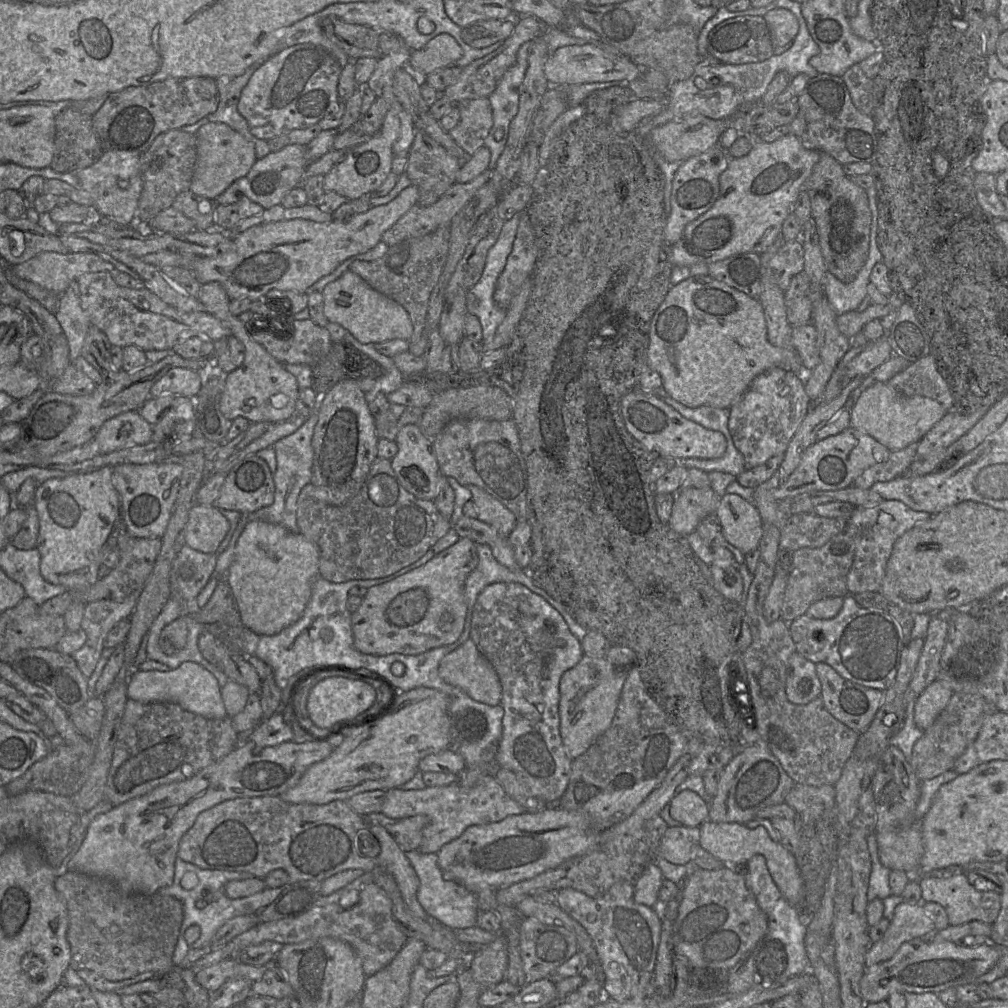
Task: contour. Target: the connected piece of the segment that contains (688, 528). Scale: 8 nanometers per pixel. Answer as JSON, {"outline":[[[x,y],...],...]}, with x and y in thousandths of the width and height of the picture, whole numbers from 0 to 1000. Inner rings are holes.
{"outline":[[[704,483],[675,485],[669,491],[663,522],[678,532],[689,527],[699,512],[708,509],[714,495]]]}

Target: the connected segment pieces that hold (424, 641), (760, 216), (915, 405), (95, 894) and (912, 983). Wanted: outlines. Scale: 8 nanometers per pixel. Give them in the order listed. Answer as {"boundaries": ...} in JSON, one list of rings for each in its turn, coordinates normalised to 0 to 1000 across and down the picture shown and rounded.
{"boundaries":[[[[456,534],[419,562],[389,576],[366,583],[358,600],[348,610],[351,642],[361,649],[373,651],[390,648],[415,650],[430,643],[450,638],[459,627],[463,610],[461,577],[473,560],[472,539],[465,534]]],[[[734,131],[734,135],[740,135],[745,141],[746,147],[744,151],[734,157],[724,157],[721,167],[715,172],[713,176],[713,194],[707,204],[691,217],[685,220],[679,227],[676,236],[668,243],[666,243],[666,259],[669,265],[685,265],[691,261],[704,261],[718,258],[722,255],[733,251],[749,250],[755,252],[759,250],[770,238],[775,235],[775,226],[780,215],[787,210],[789,200],[794,189],[798,187],[798,183],[804,175],[808,164],[813,157],[814,150],[800,148],[794,139],[787,133],[782,132],[767,141],[758,141],[754,135],[738,133]]],[[[868,379],[857,387],[843,406],[843,424],[855,427],[884,448],[912,438],[939,410],[928,397],[916,393],[898,393],[880,380]]],[[[72,864],[57,869],[54,880],[68,909],[68,960],[88,962],[110,974],[141,965],[162,970],[173,963],[171,948],[183,909],[180,894],[156,885],[127,886],[110,872]]],[[[907,931],[896,936],[881,952],[858,961],[853,973],[853,985],[858,995],[881,992],[888,984],[932,985],[965,974],[980,964],[989,954],[991,943],[982,934],[957,938],[940,933]]]]}

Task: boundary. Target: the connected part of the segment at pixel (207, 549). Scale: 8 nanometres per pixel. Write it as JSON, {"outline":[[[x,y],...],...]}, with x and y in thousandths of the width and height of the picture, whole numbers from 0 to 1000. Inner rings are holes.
{"outline":[[[192,499],[187,509],[183,540],[194,547],[212,550],[227,525],[227,517],[216,504]]]}

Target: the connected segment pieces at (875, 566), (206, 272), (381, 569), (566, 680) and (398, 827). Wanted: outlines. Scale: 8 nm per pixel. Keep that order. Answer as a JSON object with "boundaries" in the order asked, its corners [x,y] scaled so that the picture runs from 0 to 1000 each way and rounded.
{"boundaries":[[[[877,496],[865,503],[848,503],[837,526],[847,539],[847,555],[839,575],[841,588],[873,587],[889,536],[924,512],[917,507],[908,507],[891,496]]],[[[408,184],[386,201],[368,205],[361,211],[349,214],[344,220],[329,218],[315,221],[303,217],[270,220],[231,233],[229,245],[214,254],[159,249],[146,252],[140,258],[158,267],[165,264],[187,267],[198,282],[216,280],[228,298],[262,297],[268,288],[305,291],[313,280],[329,271],[340,259],[373,244],[380,231],[414,202],[415,195],[415,187]]],[[[374,452],[367,462],[366,469],[362,474],[359,482],[353,488],[353,490],[342,500],[337,502],[331,502],[324,499],[324,489],[321,485],[307,479],[303,481],[297,488],[295,495],[295,507],[294,507],[295,521],[297,529],[299,529],[304,535],[309,537],[316,547],[316,571],[320,572],[324,576],[330,578],[340,578],[346,575],[363,575],[363,574],[375,574],[387,571],[397,564],[408,561],[417,555],[436,535],[442,531],[447,524],[446,516],[439,513],[432,502],[429,496],[420,496],[413,494],[410,490],[405,488],[395,476],[392,468],[388,462],[388,456],[378,454]]],[[[578,650],[556,674],[556,729],[563,750],[577,749],[606,719],[610,710],[622,664],[613,664],[601,653]]],[[[373,806],[360,811],[365,816],[381,820],[402,846],[416,842],[420,822],[426,815],[424,809],[392,813],[381,809],[379,806]]]]}

